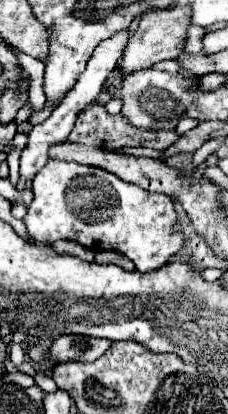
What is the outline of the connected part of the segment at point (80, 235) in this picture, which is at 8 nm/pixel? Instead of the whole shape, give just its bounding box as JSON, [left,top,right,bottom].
[24,160,182,272]

